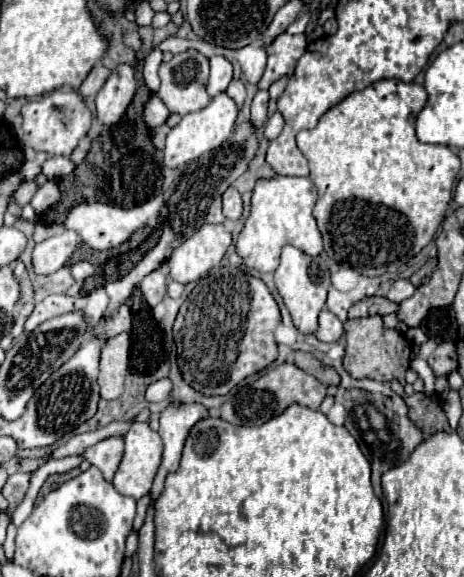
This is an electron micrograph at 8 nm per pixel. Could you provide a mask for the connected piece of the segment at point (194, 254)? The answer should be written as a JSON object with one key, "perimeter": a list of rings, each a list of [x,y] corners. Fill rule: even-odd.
{"perimeter":[[[203,225],[195,235],[183,241],[169,259],[169,277],[187,285],[209,273],[219,265],[227,247],[231,245],[231,233],[223,225]]]}

